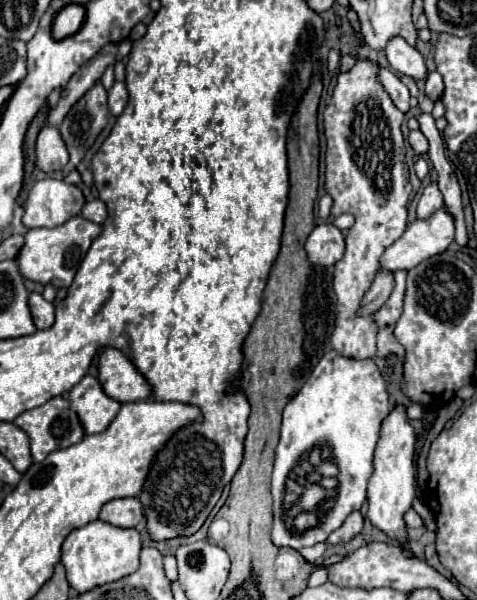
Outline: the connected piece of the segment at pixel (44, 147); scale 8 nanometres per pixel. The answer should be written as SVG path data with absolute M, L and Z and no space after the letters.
M43 127L37 137L37 167L45 173L61 171L69 161L57 127Z

